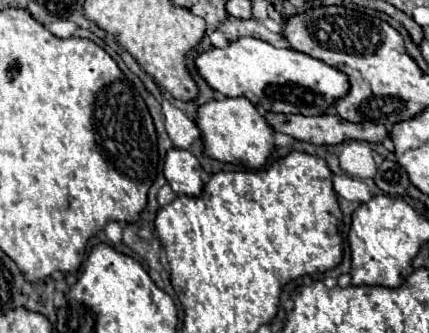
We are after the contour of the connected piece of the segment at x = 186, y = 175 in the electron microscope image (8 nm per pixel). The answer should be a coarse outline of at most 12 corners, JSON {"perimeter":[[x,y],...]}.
{"perimeter":[[182,148],[168,150],[164,176],[176,194],[202,194],[200,162]]}

